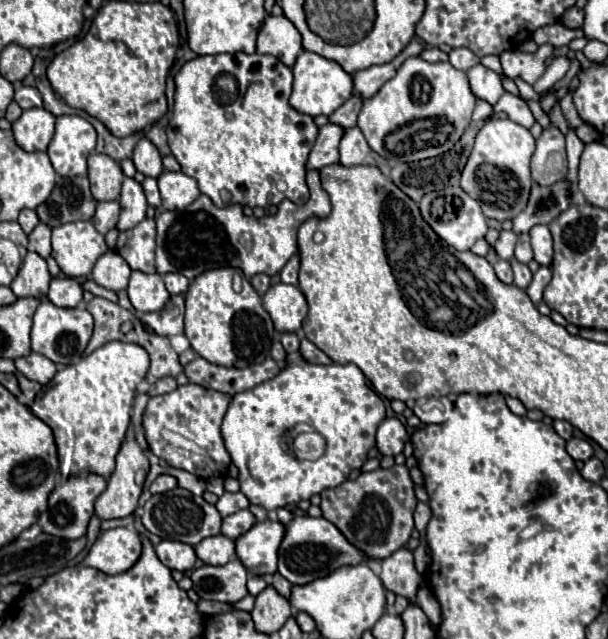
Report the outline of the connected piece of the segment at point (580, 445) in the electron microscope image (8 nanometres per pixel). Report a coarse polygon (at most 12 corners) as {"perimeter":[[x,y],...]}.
{"perimeter":[[570,438],[566,450],[574,460],[588,460],[592,446],[584,438]]}

